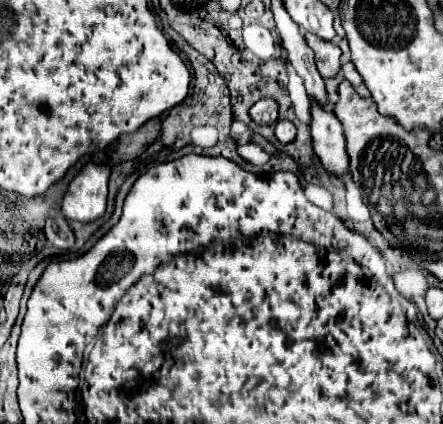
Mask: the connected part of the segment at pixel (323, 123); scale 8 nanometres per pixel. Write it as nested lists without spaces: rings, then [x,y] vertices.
[[[312,102],[312,142],[314,152],[322,160],[324,168],[334,178],[344,178],[350,172],[348,152],[342,134],[342,126],[338,124],[334,112],[322,110],[320,104]]]

